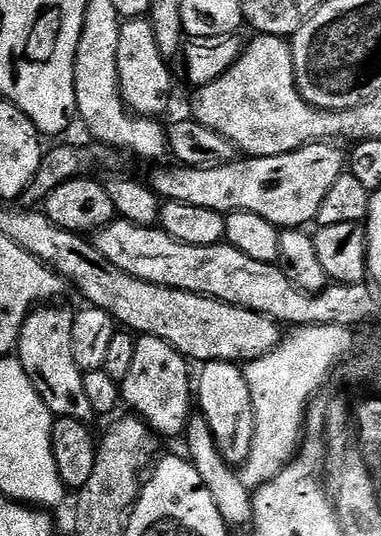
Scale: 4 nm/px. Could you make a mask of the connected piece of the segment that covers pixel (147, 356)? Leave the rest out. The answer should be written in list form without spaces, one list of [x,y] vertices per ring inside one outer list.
[[[154,336],[136,338],[134,360],[130,376],[120,383],[120,397],[123,405],[129,406],[131,413],[143,420],[153,434],[164,438],[176,438],[185,433],[188,419],[194,414],[194,378],[188,375],[189,359]]]

